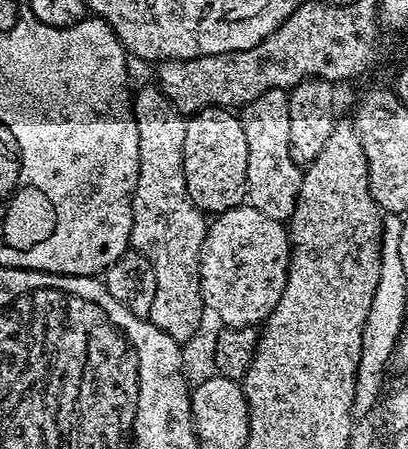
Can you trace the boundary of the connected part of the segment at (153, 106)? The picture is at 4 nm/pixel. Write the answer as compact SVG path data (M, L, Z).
M156 85L144 87L140 92L138 90L135 92L132 101L132 112L138 125L138 185L134 189L134 197L132 198L132 241L130 247L131 250L142 253L146 257L146 261L150 261L150 265L154 265L154 282L158 284L158 289L154 289L154 305L150 305L150 313L147 317L148 322L152 323L158 329L162 329L162 333L166 333L172 339L176 340L177 343L183 345L188 339L194 336L205 307L202 289L200 288L200 254L202 253L202 245L204 244L204 234L208 231L205 212L201 211L199 207L195 207L188 200L188 190L186 189L184 146L186 145L186 125L188 124L188 119L184 112L177 109L168 100L166 93L161 91L159 86Z

